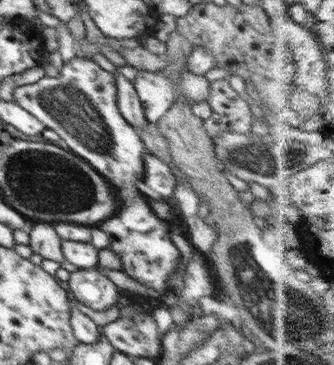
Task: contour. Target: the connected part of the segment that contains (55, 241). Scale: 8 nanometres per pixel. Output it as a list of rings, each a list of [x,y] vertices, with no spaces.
[[[40,221],[32,227],[28,245],[33,254],[59,263],[65,261],[61,246],[63,240],[58,237],[53,224]]]

